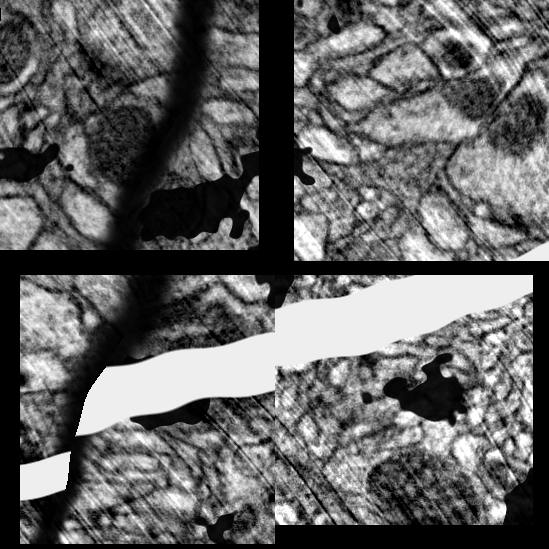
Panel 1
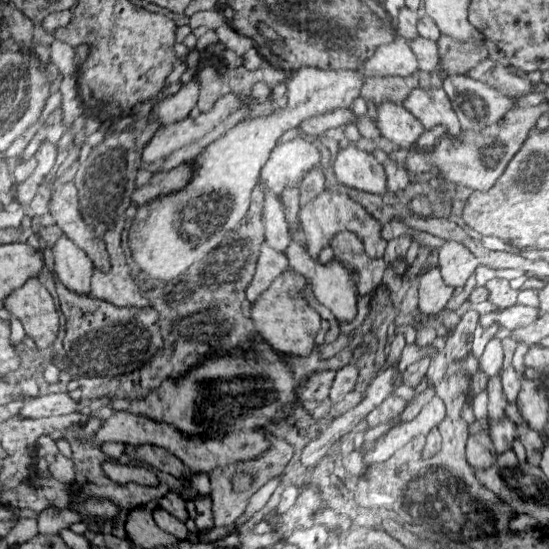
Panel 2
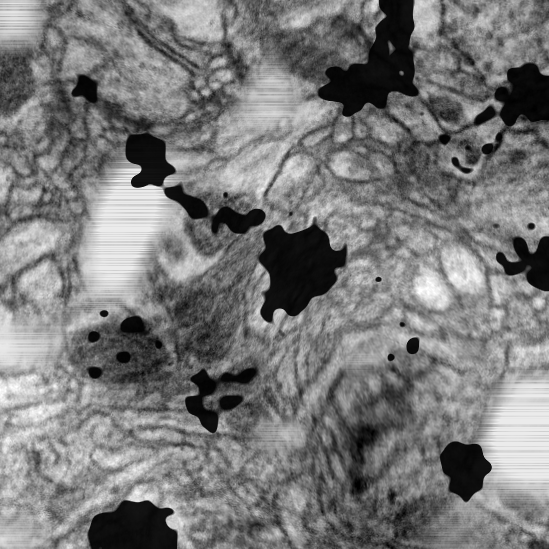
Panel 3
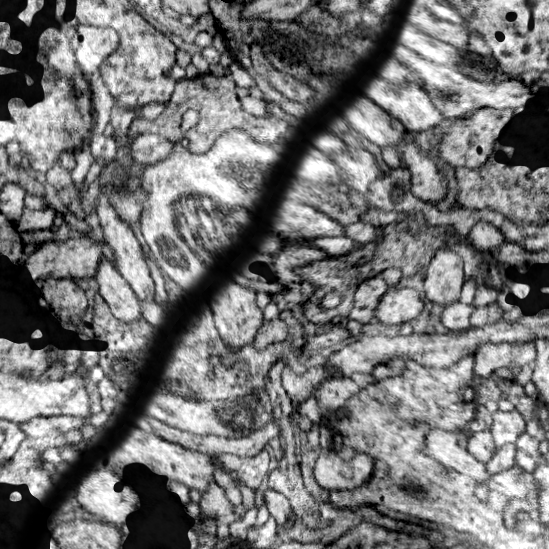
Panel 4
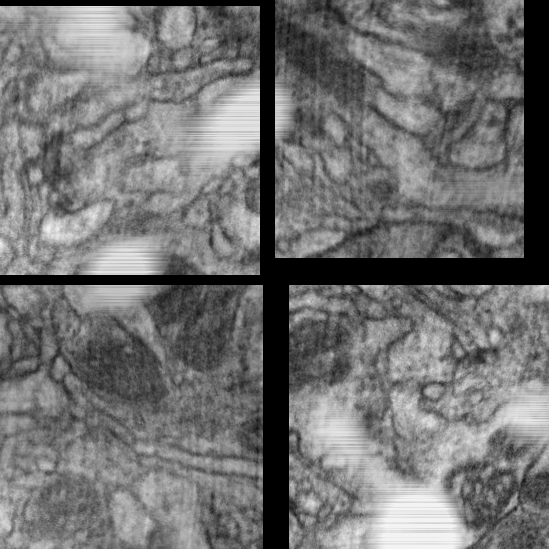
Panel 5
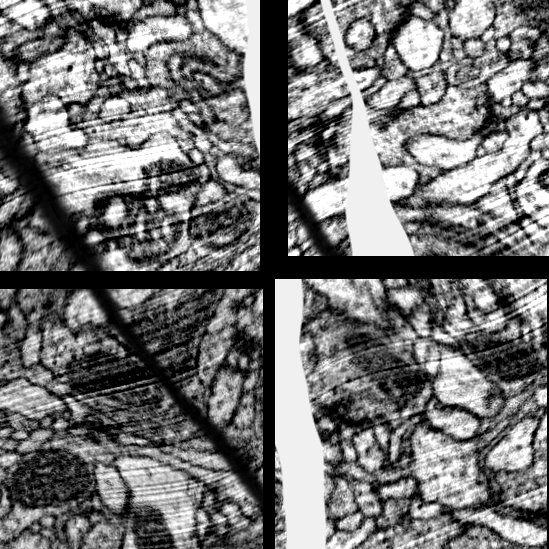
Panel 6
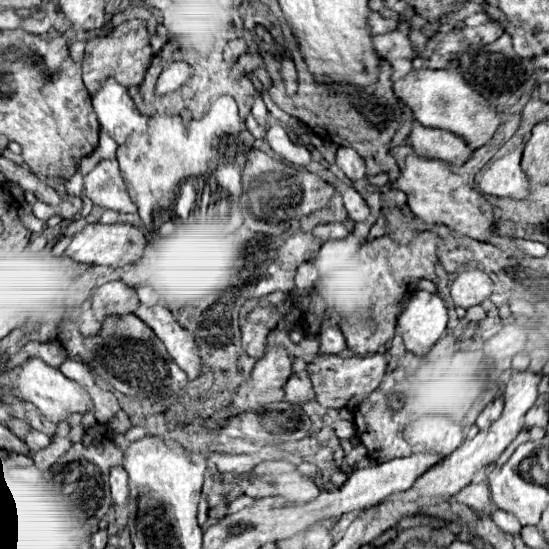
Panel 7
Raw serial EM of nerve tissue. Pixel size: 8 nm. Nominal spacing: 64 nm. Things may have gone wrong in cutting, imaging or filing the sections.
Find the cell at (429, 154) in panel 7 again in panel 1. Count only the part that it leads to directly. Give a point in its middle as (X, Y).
(402, 66)

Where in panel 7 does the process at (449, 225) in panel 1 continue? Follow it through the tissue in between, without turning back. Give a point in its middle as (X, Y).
(473, 287)

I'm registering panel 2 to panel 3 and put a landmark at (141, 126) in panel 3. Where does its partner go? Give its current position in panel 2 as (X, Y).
(124, 112)

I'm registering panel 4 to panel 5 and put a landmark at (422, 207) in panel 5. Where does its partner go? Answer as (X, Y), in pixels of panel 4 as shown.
(430, 208)

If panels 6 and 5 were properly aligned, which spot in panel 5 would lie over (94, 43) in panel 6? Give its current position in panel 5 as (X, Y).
(451, 320)

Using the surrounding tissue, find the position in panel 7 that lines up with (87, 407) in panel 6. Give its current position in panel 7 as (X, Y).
(99, 395)

